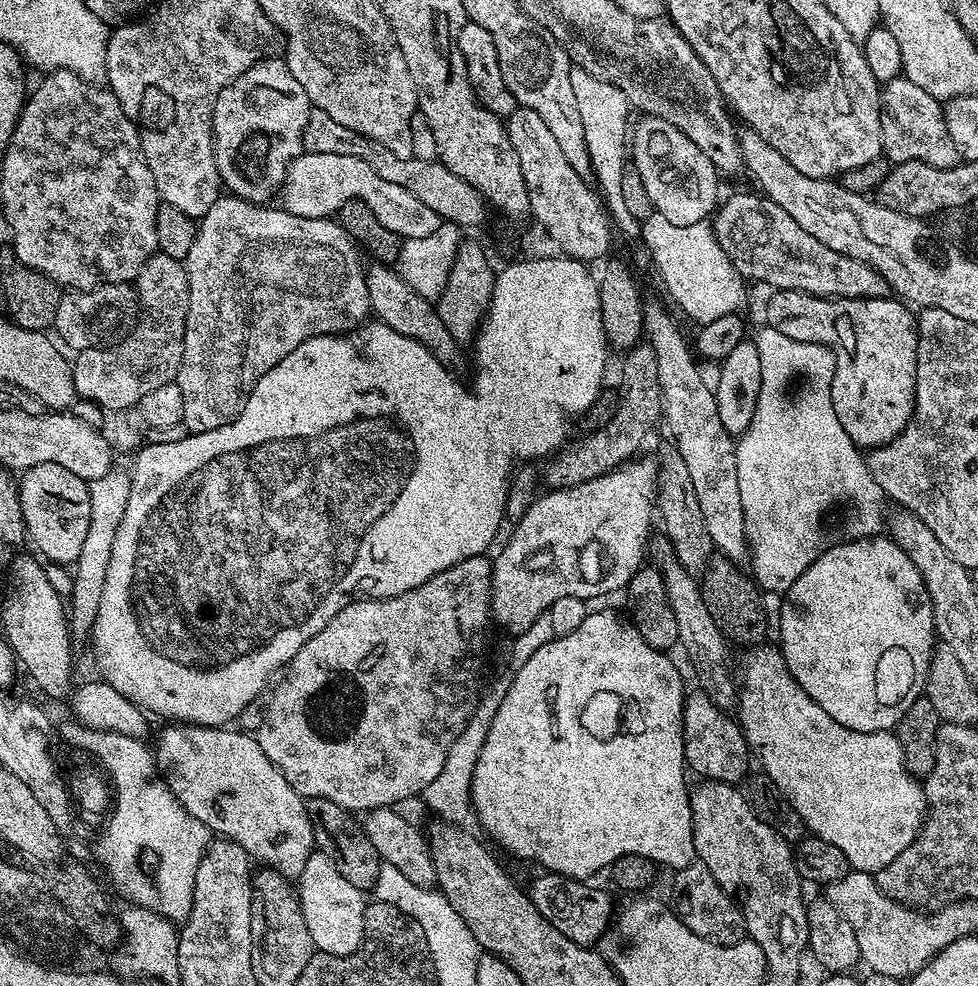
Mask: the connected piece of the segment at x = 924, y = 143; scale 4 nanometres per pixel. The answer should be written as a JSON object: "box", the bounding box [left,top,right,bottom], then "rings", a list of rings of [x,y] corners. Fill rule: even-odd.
{"box":[880,74,962,168],"rings":[[[903,74],[895,76],[887,81],[880,90],[880,121],[882,122],[882,146],[883,155],[887,157],[892,164],[901,164],[902,162],[926,162],[930,166],[939,168],[949,168],[955,164],[961,163],[962,157],[960,151],[950,142],[950,134],[946,130],[944,121],[944,109],[941,101],[935,100],[922,86],[914,86],[914,82],[907,80]]]}

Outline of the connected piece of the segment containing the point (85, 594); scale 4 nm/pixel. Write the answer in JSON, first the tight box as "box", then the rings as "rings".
{"box":[70,470,131,637],"rings":[[[113,470],[102,474],[102,478],[91,481],[90,490],[90,527],[86,530],[86,539],[78,554],[74,571],[70,576],[72,594],[70,597],[71,635],[87,637],[92,631],[92,623],[102,604],[102,586],[106,586],[106,569],[110,566],[110,550],[114,550],[114,534],[126,514],[126,502],[130,502],[131,475],[127,471]]]}

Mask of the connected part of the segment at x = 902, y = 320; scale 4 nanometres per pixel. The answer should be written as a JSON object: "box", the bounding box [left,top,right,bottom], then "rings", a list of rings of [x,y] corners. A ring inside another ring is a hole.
{"box":[767,290,918,450],"rings":[[[776,290],[771,293],[768,300],[768,320],[767,327],[778,330],[778,334],[792,336],[795,338],[815,338],[819,343],[828,349],[831,355],[836,358],[836,369],[832,379],[832,401],[834,402],[834,414],[838,414],[838,422],[842,422],[842,430],[850,434],[850,438],[855,442],[857,448],[861,450],[871,450],[880,448],[883,444],[888,444],[894,438],[902,434],[902,430],[910,422],[912,411],[914,410],[914,398],[916,397],[916,359],[918,358],[918,334],[916,333],[916,316],[913,309],[899,298],[842,298],[837,300],[827,296],[811,296],[805,292],[786,292]]]}

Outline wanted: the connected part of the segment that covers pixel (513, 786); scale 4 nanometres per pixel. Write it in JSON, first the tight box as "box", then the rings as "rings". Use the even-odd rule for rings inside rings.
{"box":[472,611,696,881],"rings":[[[589,611],[586,622],[582,622],[582,626],[578,626],[578,630],[570,630],[570,634],[553,638],[550,642],[546,642],[546,646],[542,646],[538,650],[534,650],[534,654],[530,654],[530,658],[526,658],[524,665],[515,669],[512,681],[508,684],[504,696],[499,697],[500,705],[498,706],[498,714],[494,714],[494,722],[490,722],[490,730],[486,734],[486,742],[482,746],[482,754],[478,754],[478,766],[474,766],[474,778],[472,779],[472,811],[474,813],[475,823],[480,823],[484,827],[483,835],[497,849],[505,848],[512,856],[517,856],[520,860],[533,860],[536,864],[541,864],[544,872],[556,872],[560,876],[567,876],[570,880],[587,881],[588,876],[592,876],[595,872],[611,869],[612,864],[618,858],[622,858],[626,854],[642,854],[642,858],[650,858],[657,866],[664,864],[671,870],[679,870],[685,868],[686,865],[696,860],[696,851],[694,850],[694,834],[692,833],[692,811],[690,810],[690,783],[684,777],[686,773],[686,765],[684,763],[684,697],[686,695],[686,687],[684,688],[684,680],[680,677],[680,672],[676,669],[676,664],[671,660],[668,652],[659,652],[654,646],[650,646],[646,642],[646,638],[642,638],[642,634],[638,634],[638,630],[632,625],[631,619],[619,616],[616,612],[596,612]]]}

